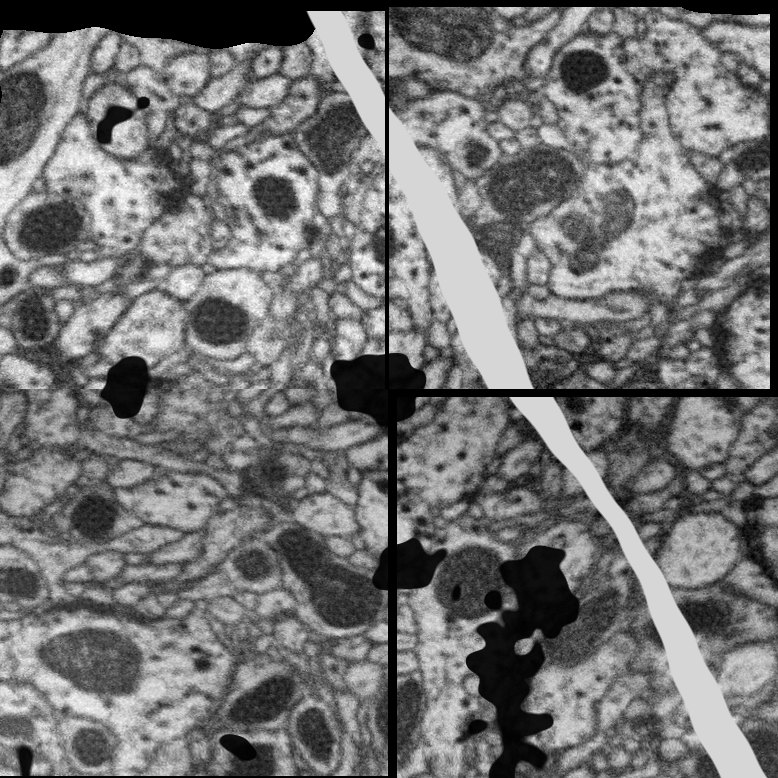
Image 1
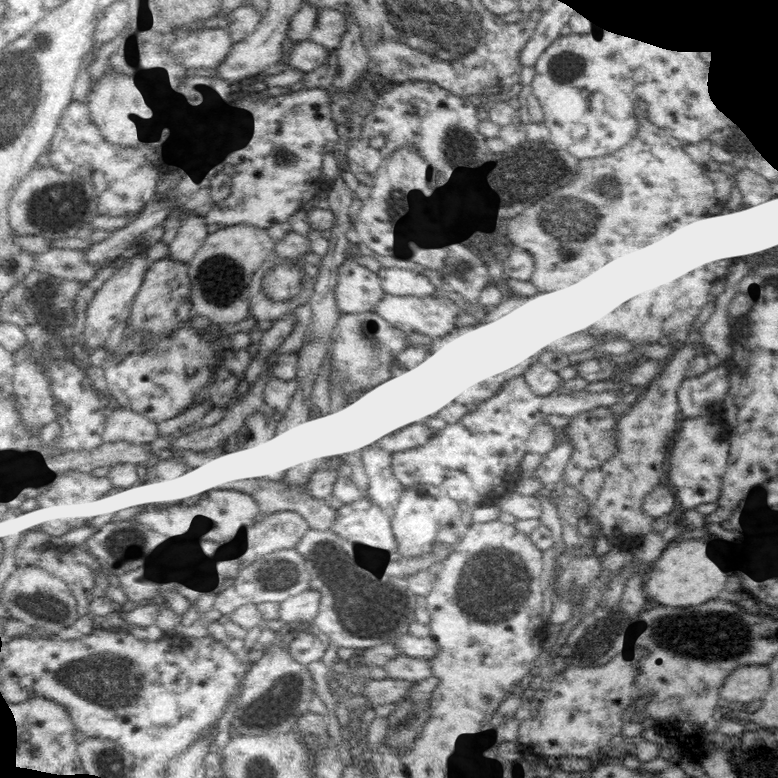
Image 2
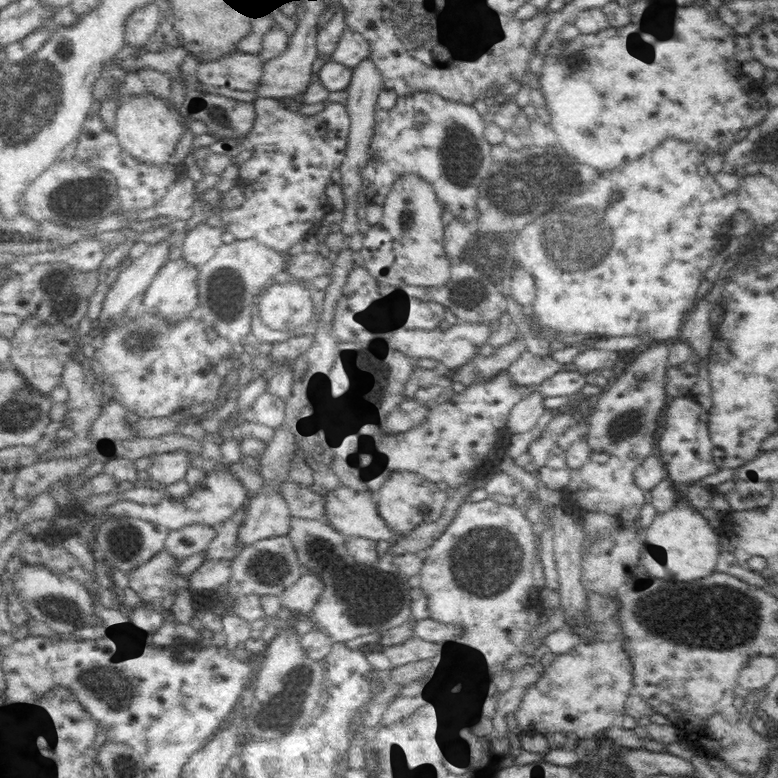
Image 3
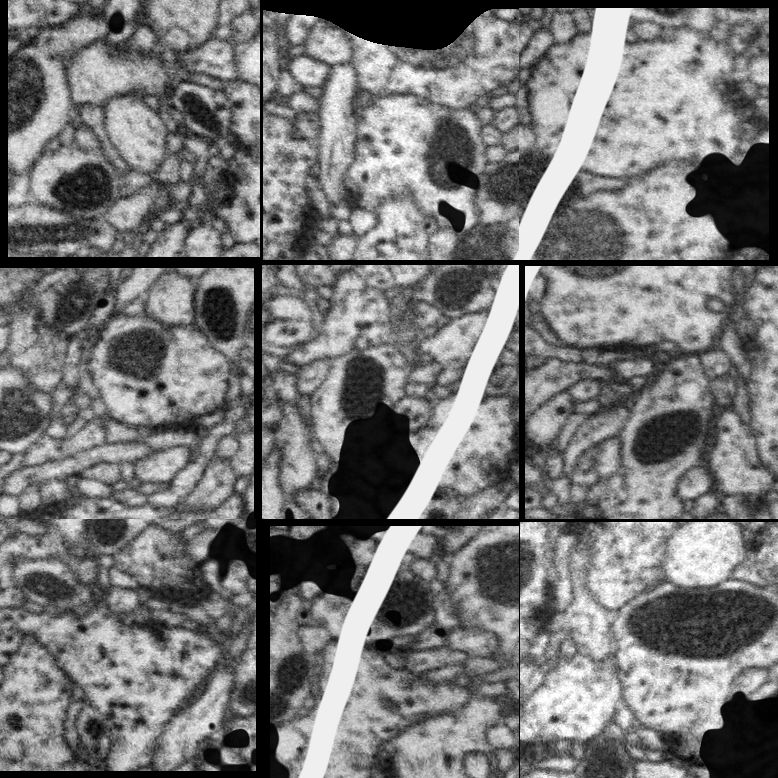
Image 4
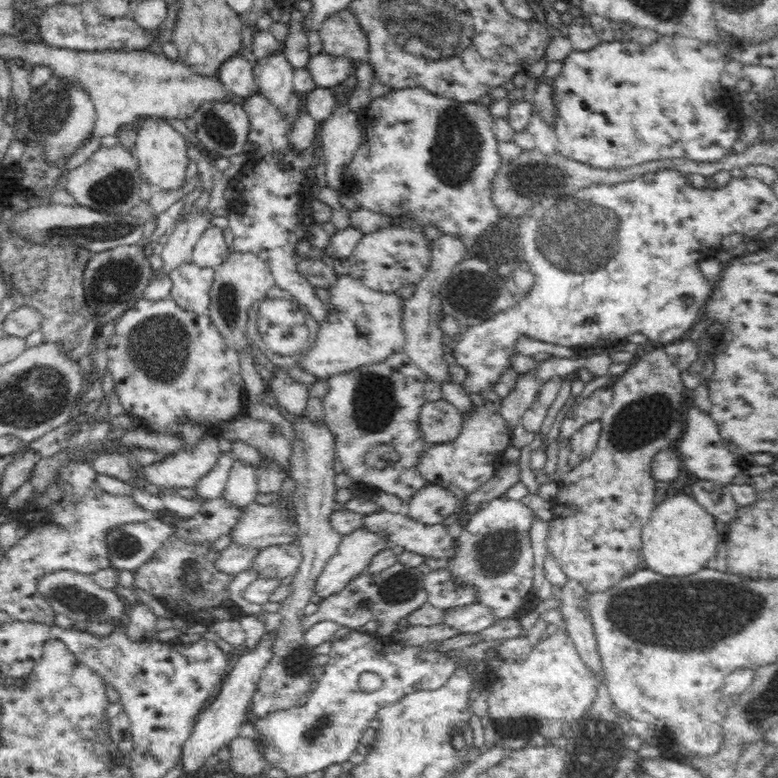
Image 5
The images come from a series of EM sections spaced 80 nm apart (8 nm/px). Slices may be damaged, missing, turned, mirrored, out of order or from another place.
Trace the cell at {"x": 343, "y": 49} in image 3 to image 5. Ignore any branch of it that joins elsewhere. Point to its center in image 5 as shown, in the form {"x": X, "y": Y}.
{"x": 339, "y": 36}

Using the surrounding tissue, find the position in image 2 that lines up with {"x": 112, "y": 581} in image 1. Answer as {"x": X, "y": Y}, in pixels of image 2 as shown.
{"x": 137, "y": 600}

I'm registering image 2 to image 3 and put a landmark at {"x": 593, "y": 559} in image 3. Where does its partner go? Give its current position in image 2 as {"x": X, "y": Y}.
{"x": 602, "y": 582}

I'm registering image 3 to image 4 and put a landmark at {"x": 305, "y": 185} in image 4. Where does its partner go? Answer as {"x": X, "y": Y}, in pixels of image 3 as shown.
{"x": 326, "y": 180}

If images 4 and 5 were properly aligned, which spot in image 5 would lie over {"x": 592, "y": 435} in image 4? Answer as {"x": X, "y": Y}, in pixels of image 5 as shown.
{"x": 573, "y": 424}

